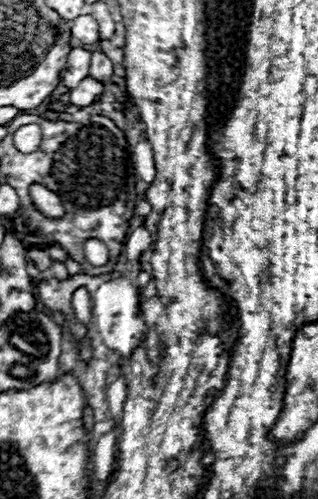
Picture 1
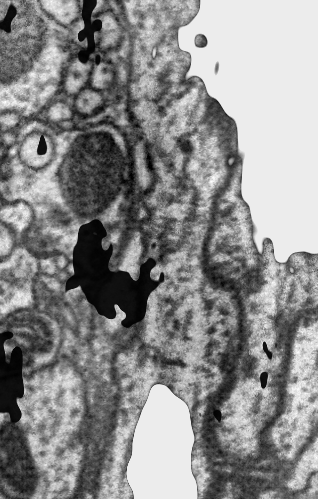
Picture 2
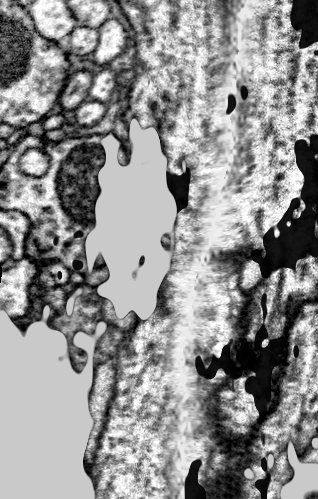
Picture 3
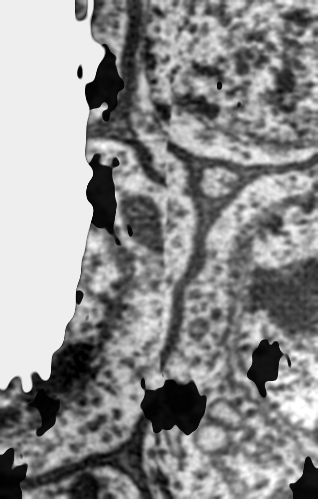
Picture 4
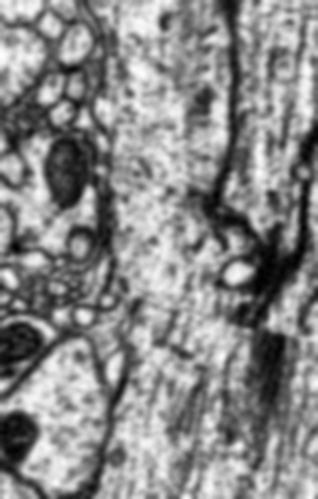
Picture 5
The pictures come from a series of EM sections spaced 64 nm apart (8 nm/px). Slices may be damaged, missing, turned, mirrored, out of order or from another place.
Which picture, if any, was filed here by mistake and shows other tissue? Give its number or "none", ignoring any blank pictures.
4

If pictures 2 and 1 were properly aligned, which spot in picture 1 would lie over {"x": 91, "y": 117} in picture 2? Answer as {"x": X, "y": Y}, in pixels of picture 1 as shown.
{"x": 87, "y": 111}

